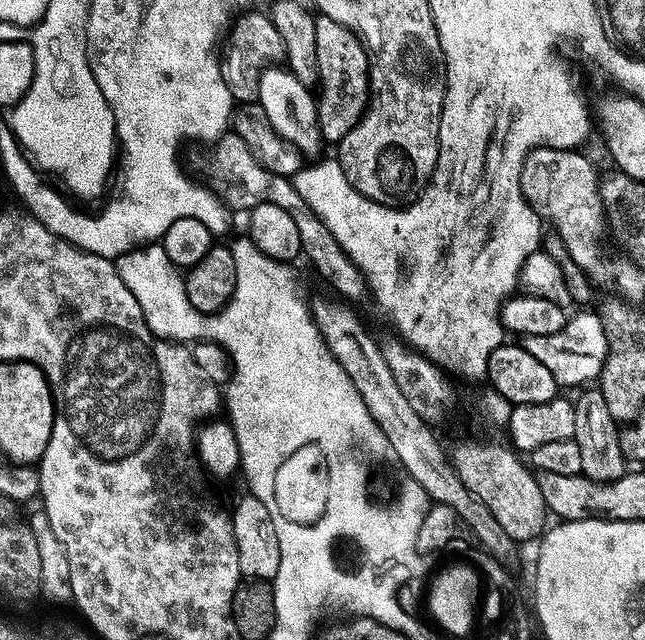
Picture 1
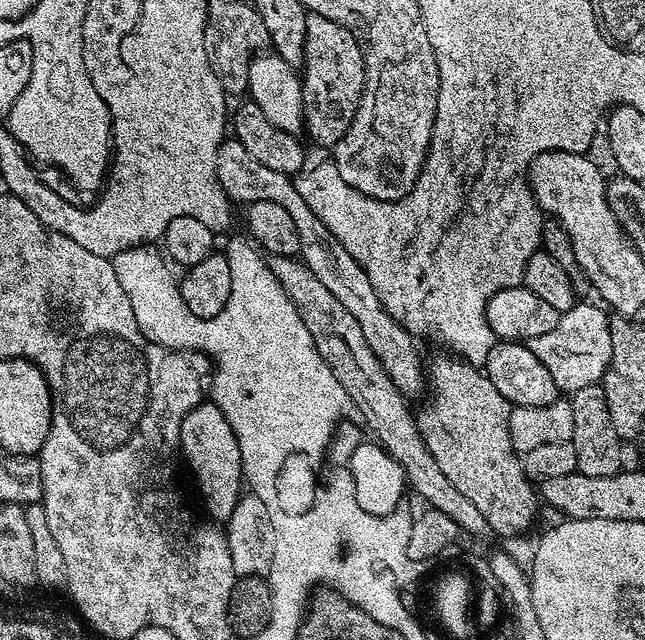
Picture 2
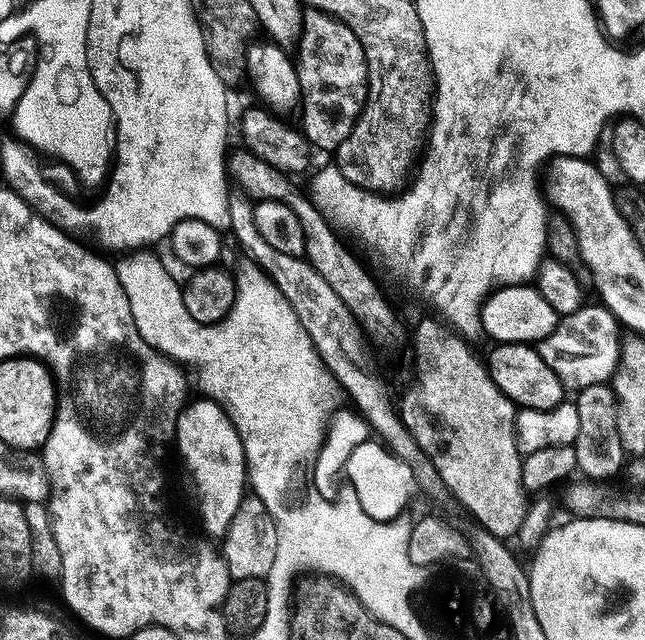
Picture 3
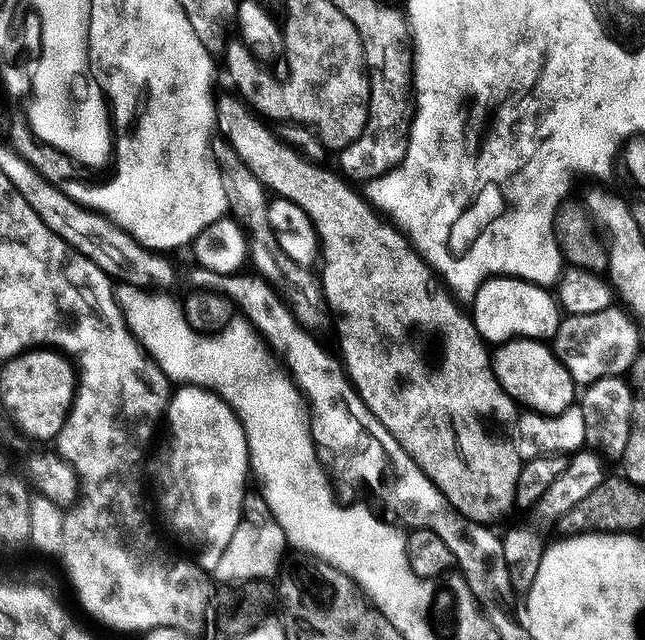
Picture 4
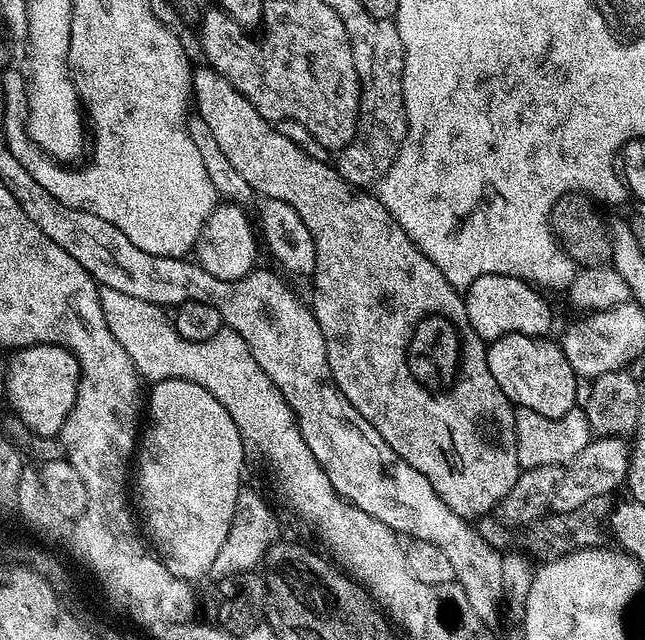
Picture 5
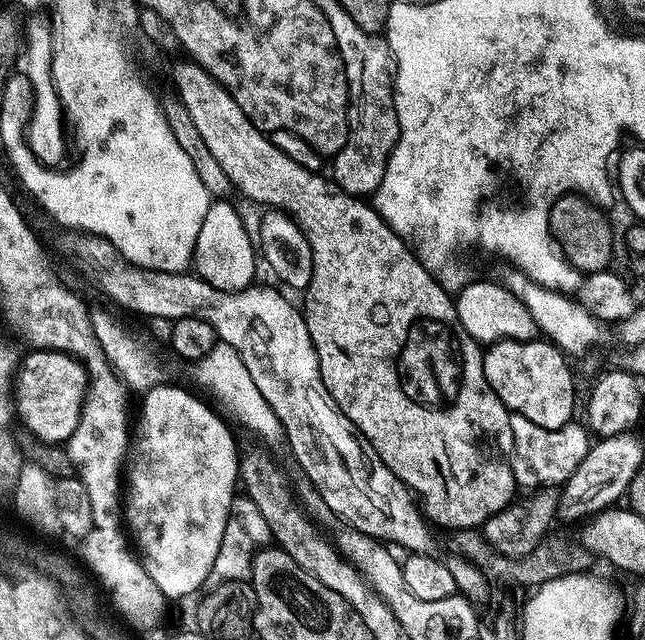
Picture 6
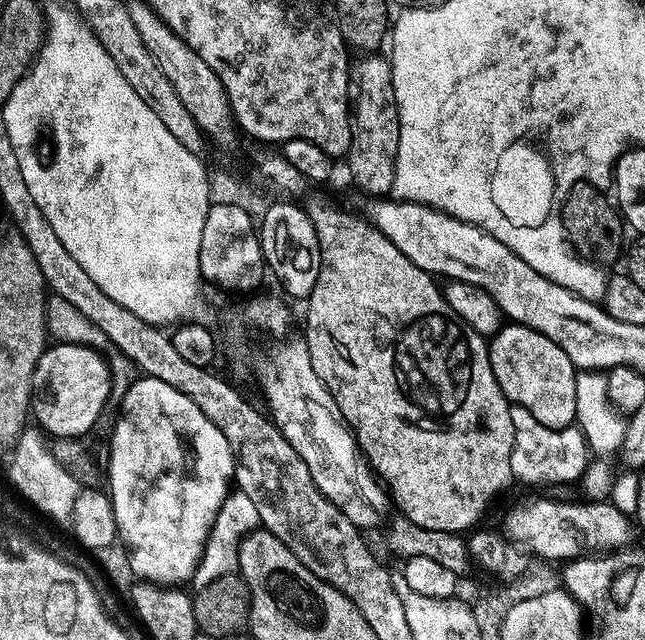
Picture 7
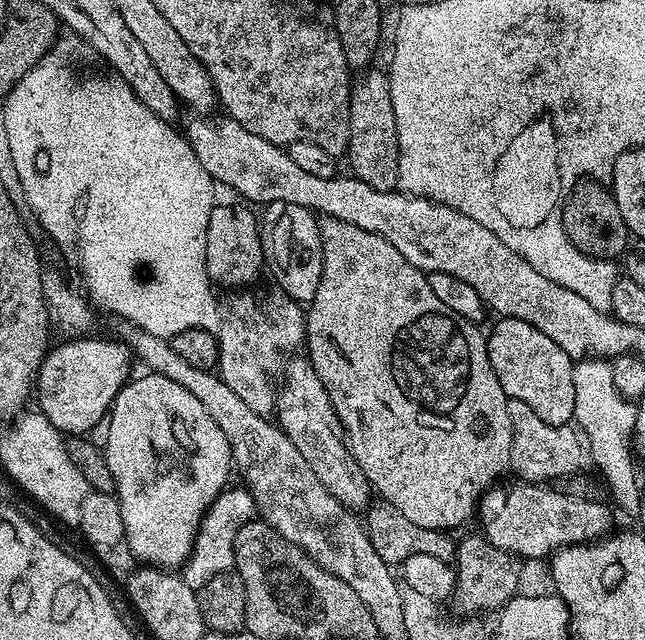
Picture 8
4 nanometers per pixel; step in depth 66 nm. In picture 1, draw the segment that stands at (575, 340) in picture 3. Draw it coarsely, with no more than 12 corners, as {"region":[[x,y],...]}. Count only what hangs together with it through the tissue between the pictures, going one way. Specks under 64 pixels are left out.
{"region":[[592,310],[558,334],[523,337],[561,389],[588,386],[606,360],[606,330]]}

